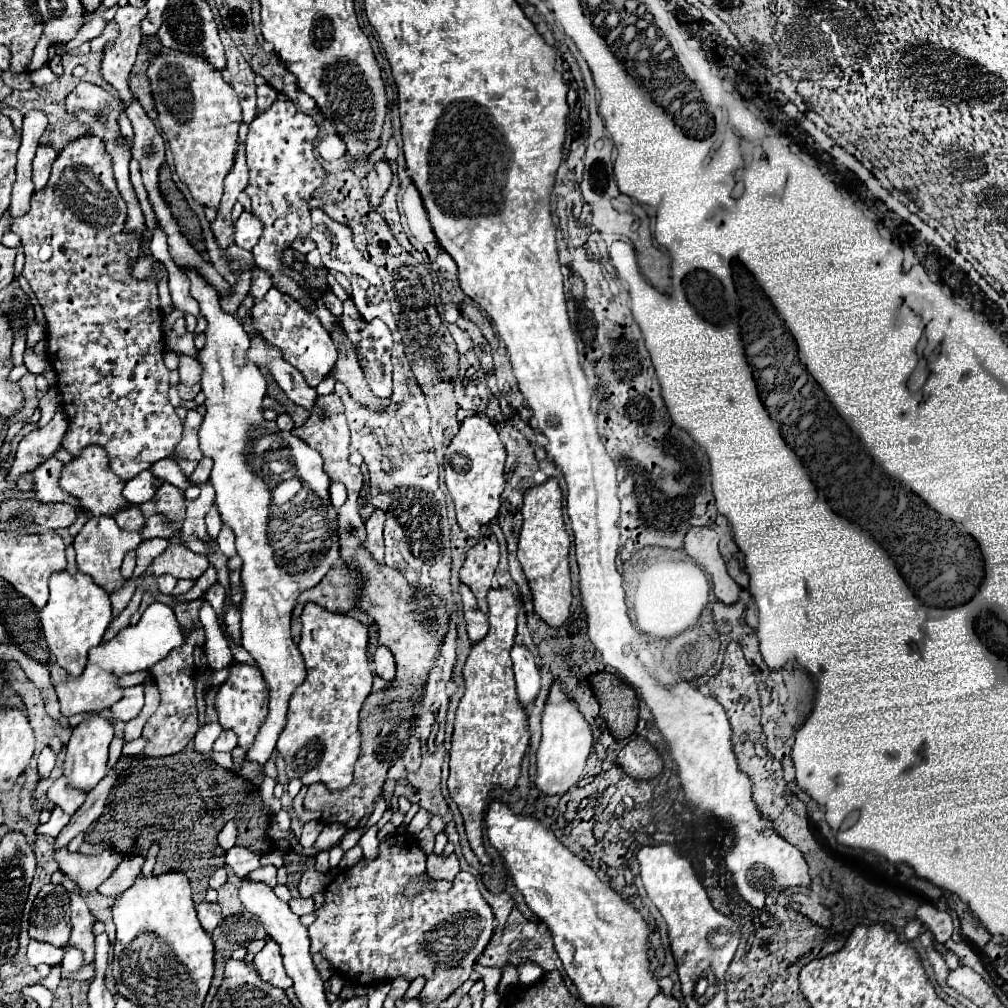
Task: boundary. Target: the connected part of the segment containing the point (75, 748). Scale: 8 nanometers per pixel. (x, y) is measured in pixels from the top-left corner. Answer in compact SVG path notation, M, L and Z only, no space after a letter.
M99 713L89 715L83 719L71 733L71 739L67 743L67 753L65 753L65 765L63 765L63 775L67 781L81 791L91 791L107 773L107 753L109 753L109 743L113 739L113 723L107 717L101 717Z

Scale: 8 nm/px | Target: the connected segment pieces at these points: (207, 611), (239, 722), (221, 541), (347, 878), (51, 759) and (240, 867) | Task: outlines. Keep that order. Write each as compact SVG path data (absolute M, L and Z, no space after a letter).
M203 601L201 611L199 611L199 621L203 623L205 635L207 635L205 655L207 655L209 669L223 669L223 667L231 665L233 663L231 649L227 645L227 639L217 623L217 615L215 615L213 607L209 605L209 601Z
M233 663L231 665L231 675L229 679L219 687L217 691L217 699L215 699L215 709L219 713L219 723L223 729L231 729L237 733L239 737L239 747L243 751L249 751L259 727L263 725L265 717L267 717L267 699L269 699L269 691L267 691L267 683L261 675L261 671L257 667L245 665L245 663Z
M227 525L221 527L221 531L219 531L219 535L217 535L217 545L219 545L219 549L221 549L227 557L233 557L233 555L237 553L237 551L235 551L235 535L233 535L231 527L227 527Z
M399 833L379 845L377 859L359 861L355 867L339 871L325 891L325 905L315 911L317 921L309 927L311 953L327 955L329 963L341 977L361 985L395 977L405 977L407 981L413 981L421 975L427 979L427 983L419 997L425 999L427 1005L445 1001L457 987L461 987L469 979L473 963L483 953L493 935L495 917L489 903L479 891L477 879L465 871L455 877L453 889L449 893L437 893L427 889L417 897L407 899L403 895L403 889L411 879L425 873L419 871L425 869L425 859L427 855L419 849L415 839L411 835Z
M45 747L45 749L41 751L41 755L37 757L37 771L39 771L39 781L47 779L47 777L49 777L49 773L53 771L53 767L55 767L55 753L51 751L51 747Z
M235 845L227 851L227 865L243 879L247 873L251 873L253 869L259 867L259 855L251 853L245 847Z

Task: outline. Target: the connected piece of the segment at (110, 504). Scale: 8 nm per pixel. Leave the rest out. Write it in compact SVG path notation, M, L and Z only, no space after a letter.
M87 447L81 457L73 459L69 465L65 465L59 485L67 493L77 497L81 501L81 505L85 505L95 517L101 517L101 515L113 517L119 511L127 509L127 505L129 505L129 501L121 493L125 487L125 481L111 471L109 457L107 457L107 451L103 451L103 447Z

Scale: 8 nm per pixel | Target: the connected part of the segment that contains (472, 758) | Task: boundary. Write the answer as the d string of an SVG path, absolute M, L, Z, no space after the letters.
M509 589L489 591L489 625L491 627L487 637L471 647L463 669L465 695L455 717L455 731L449 753L451 769L447 781L451 799L457 803L463 815L471 849L481 863L491 863L491 857L483 847L483 813L487 809L489 791L495 787L515 787L521 773L521 761L531 739L527 713L517 697L513 663L509 657L509 651L515 643L517 625L517 605Z

